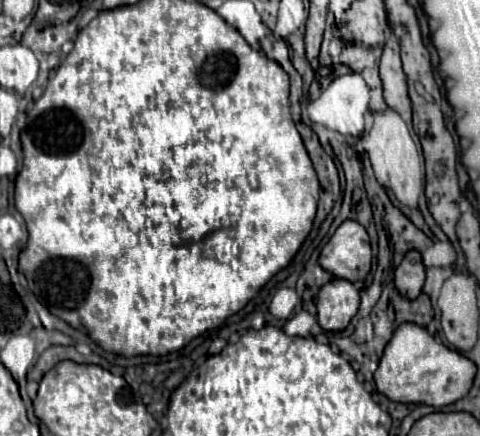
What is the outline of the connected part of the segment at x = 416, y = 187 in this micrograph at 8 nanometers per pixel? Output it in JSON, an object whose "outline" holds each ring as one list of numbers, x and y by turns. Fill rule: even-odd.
{"outline":[[389,106,385,110,375,112,373,128,365,140,365,152,369,154,369,160,371,160,371,166,373,166,373,172,379,184,389,188,401,204,415,208,419,194,423,190,423,184,425,184,425,176,421,172,417,146,409,134,405,120,399,116,399,112,391,110]]}

